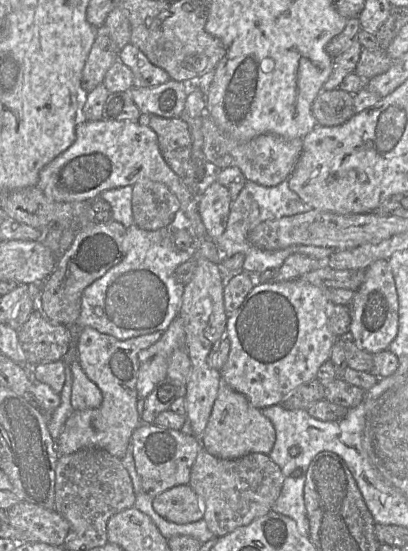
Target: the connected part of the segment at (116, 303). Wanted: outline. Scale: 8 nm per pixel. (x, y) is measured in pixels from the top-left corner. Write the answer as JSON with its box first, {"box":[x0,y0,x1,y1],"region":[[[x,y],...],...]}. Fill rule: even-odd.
{"box":[76,224,194,340],"region":[[[133,224],[126,229],[122,243],[123,259],[109,269],[102,277],[84,289],[81,296],[81,312],[76,324],[91,327],[100,333],[110,335],[118,340],[154,332],[164,332],[178,316],[184,286],[175,279],[176,268],[194,257],[194,250],[179,250],[174,242],[171,229],[147,231]]]}

